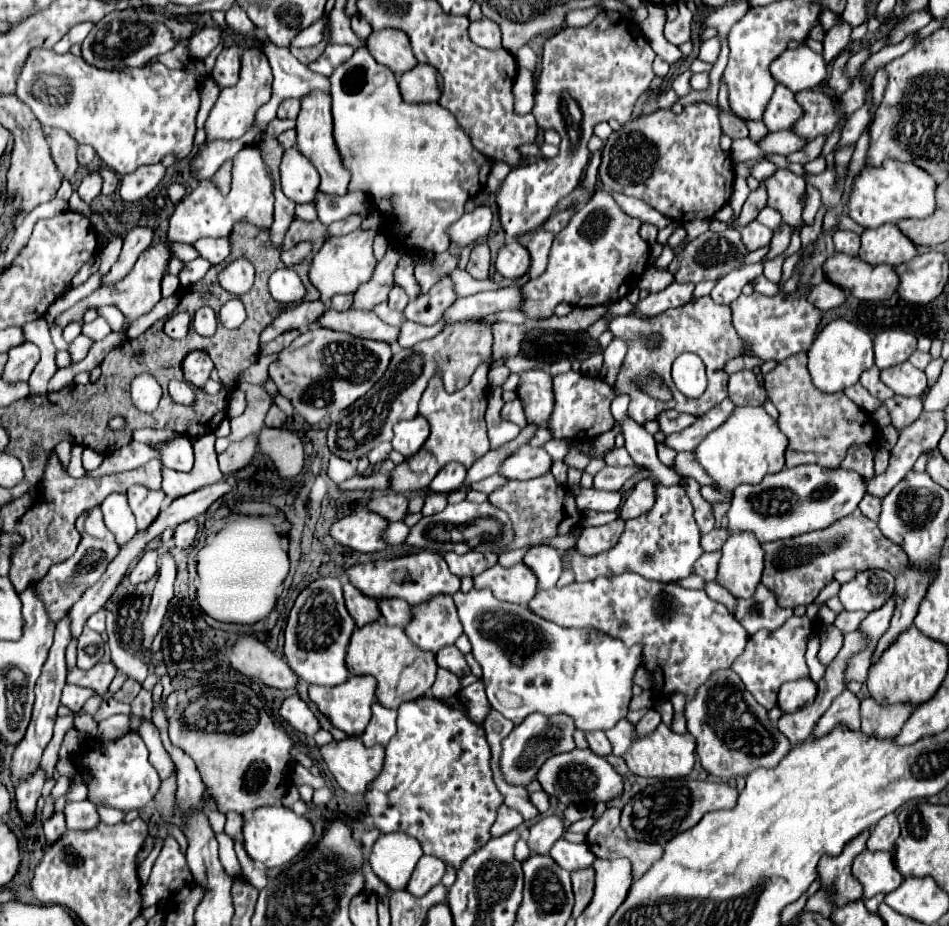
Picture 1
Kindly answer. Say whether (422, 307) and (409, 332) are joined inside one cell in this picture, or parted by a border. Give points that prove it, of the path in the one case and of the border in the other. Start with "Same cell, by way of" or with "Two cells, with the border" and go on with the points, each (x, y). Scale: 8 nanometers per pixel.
Two cells, with the border (407, 320), (413, 321), (414, 323), (430, 326), (434, 325), (434, 323), (437, 323), (441, 319), (441, 316), (444, 316)

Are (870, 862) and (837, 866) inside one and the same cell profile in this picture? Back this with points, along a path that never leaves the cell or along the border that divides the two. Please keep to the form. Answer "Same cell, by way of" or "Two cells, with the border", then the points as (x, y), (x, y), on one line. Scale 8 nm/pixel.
Two cells, with the border (863, 898), (862, 884), (860, 883), (860, 880), (853, 874), (852, 867), (855, 858), (857, 856), (860, 856), (860, 853), (863, 853), (867, 850)

